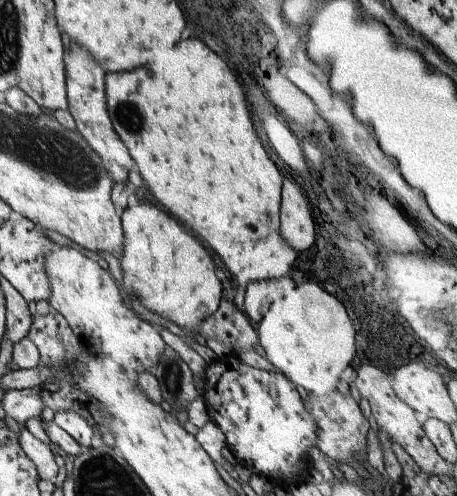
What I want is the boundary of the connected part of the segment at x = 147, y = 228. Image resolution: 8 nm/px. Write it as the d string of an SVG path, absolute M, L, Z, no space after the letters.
M153 204L127 207L121 220L124 248L118 259L124 276L122 284L146 310L166 318L183 331L194 332L198 324L218 310L223 300L222 283L214 273L210 254L174 216Z

